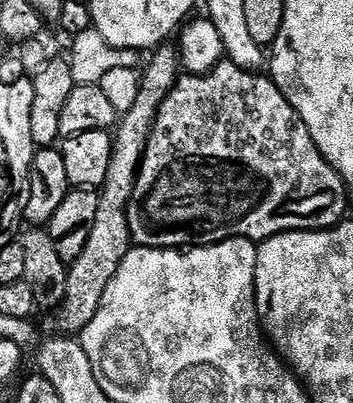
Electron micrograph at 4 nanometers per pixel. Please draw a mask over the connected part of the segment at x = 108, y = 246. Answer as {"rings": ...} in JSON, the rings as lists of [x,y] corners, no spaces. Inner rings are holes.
{"rings":[[[164,44],[151,56],[151,63],[147,67],[144,65],[141,70],[137,100],[133,100],[133,108],[129,108],[129,112],[121,115],[113,134],[109,172],[105,176],[105,184],[99,194],[97,220],[93,220],[93,232],[89,232],[89,241],[85,243],[81,256],[77,256],[77,260],[73,260],[67,267],[65,296],[53,314],[55,326],[59,329],[56,331],[63,336],[82,335],[89,320],[93,320],[93,316],[97,316],[101,308],[101,296],[105,296],[105,288],[109,288],[109,280],[117,276],[117,268],[121,268],[121,260],[125,260],[127,253],[133,249],[127,206],[133,196],[135,177],[139,174],[139,165],[153,124],[157,120],[157,112],[165,96],[169,96],[169,92],[181,77],[179,52],[174,45]]]}

